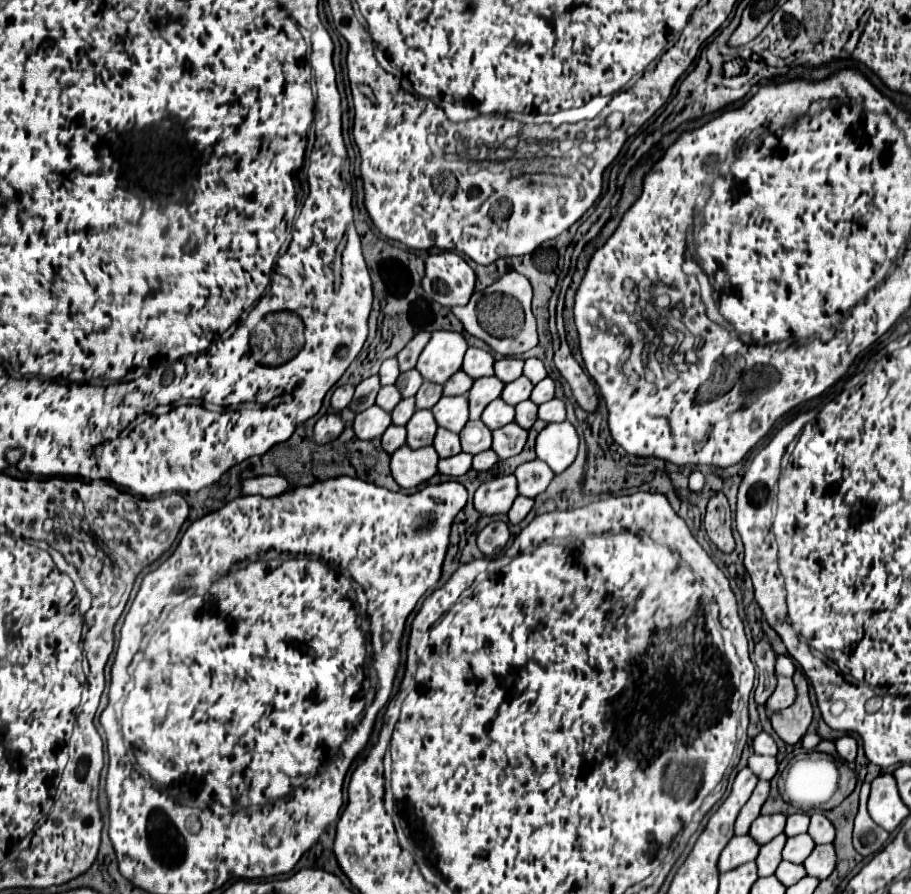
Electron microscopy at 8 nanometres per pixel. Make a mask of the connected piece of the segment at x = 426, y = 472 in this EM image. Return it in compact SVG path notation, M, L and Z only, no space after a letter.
M402 446L392 454L390 468L400 488L414 488L430 480L438 472L436 462L438 462L438 454L432 446L418 448L418 450Z

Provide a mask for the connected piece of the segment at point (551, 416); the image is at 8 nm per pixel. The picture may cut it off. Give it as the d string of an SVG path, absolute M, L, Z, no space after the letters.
M552 398L538 406L538 418L544 422L562 422L566 420L566 408L564 402L558 398Z

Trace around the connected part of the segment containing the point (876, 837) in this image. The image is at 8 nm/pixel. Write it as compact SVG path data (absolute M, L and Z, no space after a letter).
M862 792L860 808L858 808L858 814L854 820L854 834L852 834L854 848L860 856L872 856L872 854L880 852L890 838L890 834L884 828L880 828L878 824L874 824L874 820L868 816L866 798L868 798L868 794Z

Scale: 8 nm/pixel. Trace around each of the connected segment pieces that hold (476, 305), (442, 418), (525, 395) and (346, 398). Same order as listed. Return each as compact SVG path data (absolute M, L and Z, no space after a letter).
M508 272L482 292L474 292L466 306L452 308L452 314L462 322L464 330L484 340L500 356L516 356L538 344L536 320L530 310L532 286L518 272Z
M466 394L442 396L440 402L432 408L432 414L434 414L438 426L458 434L464 428L464 424L468 422L468 398L466 398Z
M520 376L520 378L516 378L514 382L510 382L510 384L506 384L506 386L504 386L504 390L502 390L500 398L502 398L506 404L516 406L518 402L522 402L522 400L528 400L528 398L530 398L532 388L534 388L534 386L532 386L532 382L530 382L526 376Z
M348 384L346 386L338 386L334 390L334 394L332 394L330 404L332 404L334 410L342 410L342 408L346 408L350 404L352 396L354 396L354 386L348 386Z

